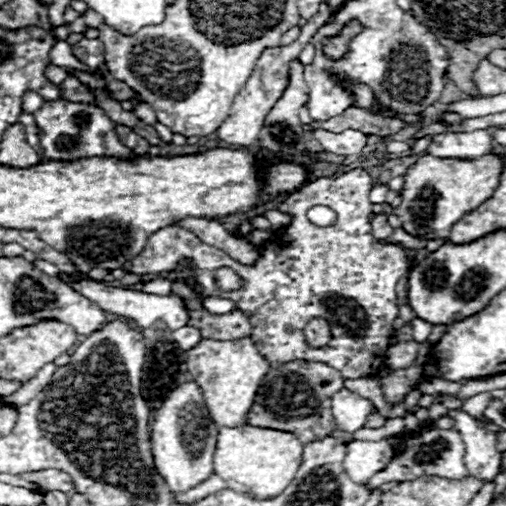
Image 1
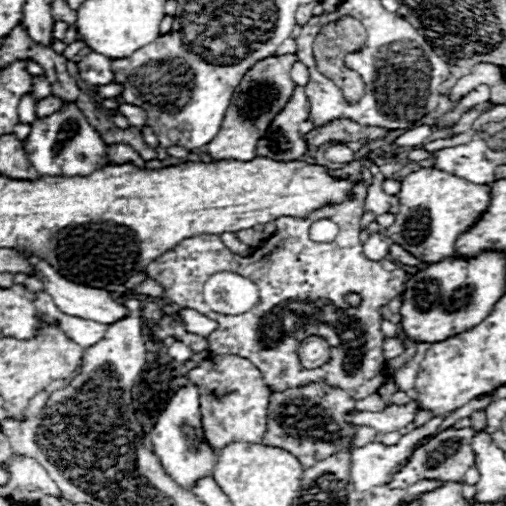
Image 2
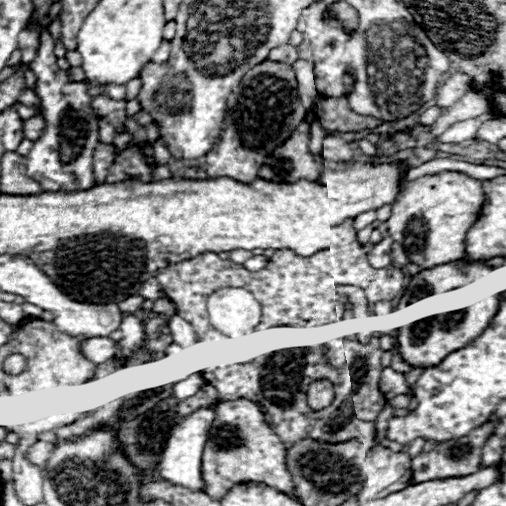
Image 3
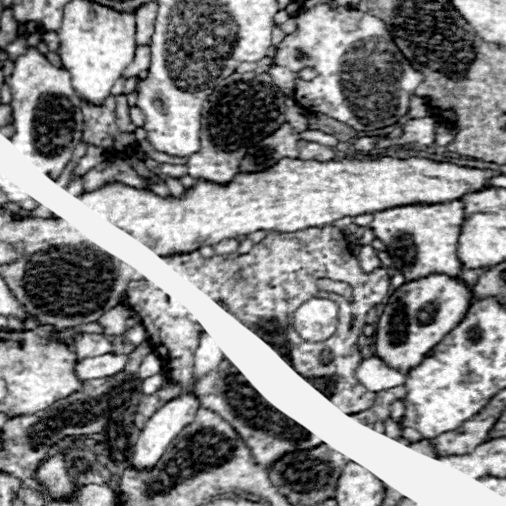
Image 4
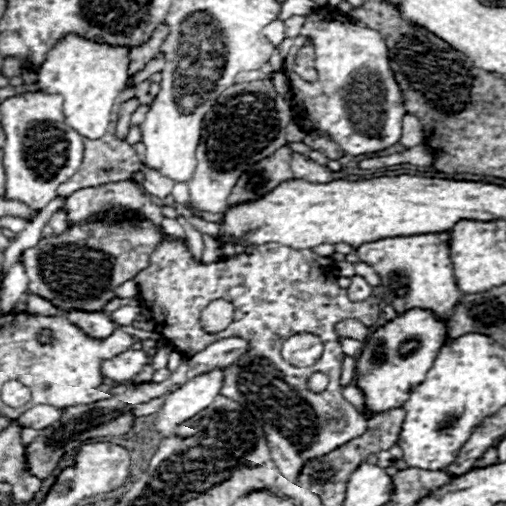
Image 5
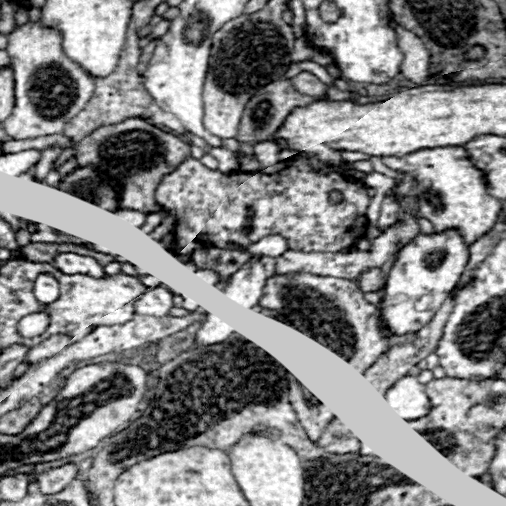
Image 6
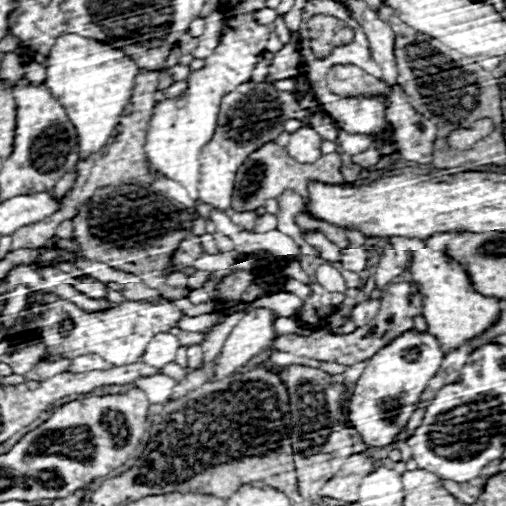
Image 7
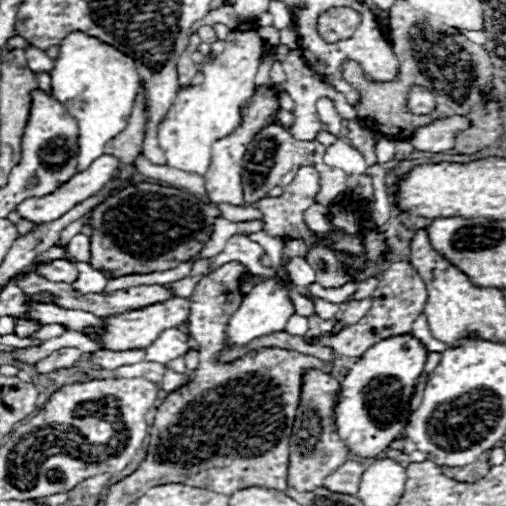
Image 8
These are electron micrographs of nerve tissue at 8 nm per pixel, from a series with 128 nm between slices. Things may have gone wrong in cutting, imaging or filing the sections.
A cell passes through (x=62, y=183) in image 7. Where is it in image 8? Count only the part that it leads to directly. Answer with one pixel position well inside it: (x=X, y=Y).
(x=98, y=84)

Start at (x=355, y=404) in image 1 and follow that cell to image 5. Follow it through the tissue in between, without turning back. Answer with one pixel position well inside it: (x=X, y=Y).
(x=472, y=378)

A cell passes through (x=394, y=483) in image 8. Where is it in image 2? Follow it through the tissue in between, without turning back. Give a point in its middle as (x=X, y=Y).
(x=373, y=465)

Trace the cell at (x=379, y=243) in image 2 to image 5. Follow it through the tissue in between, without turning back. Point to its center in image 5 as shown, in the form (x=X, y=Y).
(x=360, y=291)

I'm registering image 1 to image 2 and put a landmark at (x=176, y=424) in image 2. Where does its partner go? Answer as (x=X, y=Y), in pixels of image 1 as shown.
(x=175, y=410)

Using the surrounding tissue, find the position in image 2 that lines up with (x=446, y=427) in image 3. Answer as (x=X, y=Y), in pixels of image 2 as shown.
(x=441, y=419)

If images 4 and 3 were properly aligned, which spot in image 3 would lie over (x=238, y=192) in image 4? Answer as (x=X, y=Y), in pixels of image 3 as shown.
(x=254, y=207)

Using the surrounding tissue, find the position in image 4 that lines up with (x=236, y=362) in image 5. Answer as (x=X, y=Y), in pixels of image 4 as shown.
(x=224, y=371)

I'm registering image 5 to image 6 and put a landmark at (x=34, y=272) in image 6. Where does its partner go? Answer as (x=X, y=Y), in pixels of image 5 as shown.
(x=35, y=322)

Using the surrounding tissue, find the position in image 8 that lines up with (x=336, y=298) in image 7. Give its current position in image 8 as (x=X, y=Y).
(x=330, y=286)

